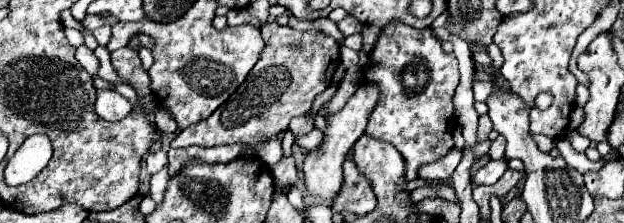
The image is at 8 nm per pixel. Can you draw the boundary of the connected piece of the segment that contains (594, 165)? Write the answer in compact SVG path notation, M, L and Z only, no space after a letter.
M566 138L560 139L556 147L568 166L579 171L581 174L587 171L599 171L599 169L605 164L603 158L597 162L590 161L585 153L576 151Z

